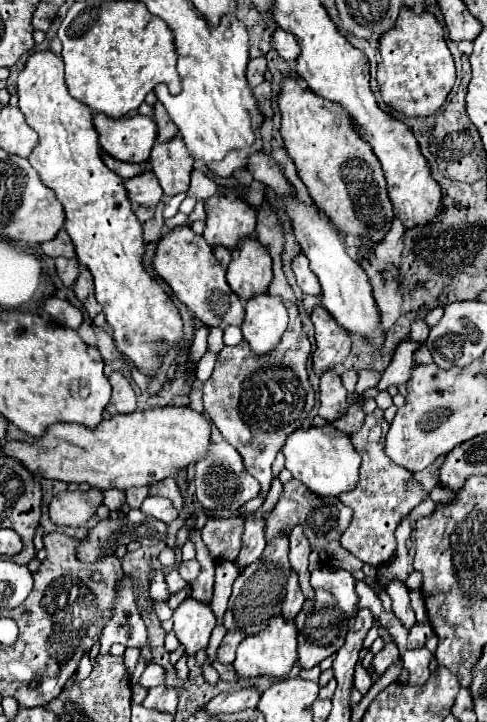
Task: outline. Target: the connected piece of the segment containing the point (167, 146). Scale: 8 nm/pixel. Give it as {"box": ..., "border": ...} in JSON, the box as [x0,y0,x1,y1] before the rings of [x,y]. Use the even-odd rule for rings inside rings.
{"box":[150,136,194,196],"border":[[[174,136],[168,142],[156,142],[150,156],[150,168],[156,174],[166,196],[176,196],[188,190],[190,172],[194,168],[194,158],[186,152],[182,136]]]}

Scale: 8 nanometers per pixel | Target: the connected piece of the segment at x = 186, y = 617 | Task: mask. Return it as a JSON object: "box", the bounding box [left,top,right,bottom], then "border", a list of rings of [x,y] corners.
{"box":[172,598,216,656],"border":[[[186,598],[172,614],[174,622],[174,634],[184,644],[186,652],[194,656],[198,650],[204,650],[208,646],[210,634],[216,626],[216,616],[210,608],[210,604]]]}

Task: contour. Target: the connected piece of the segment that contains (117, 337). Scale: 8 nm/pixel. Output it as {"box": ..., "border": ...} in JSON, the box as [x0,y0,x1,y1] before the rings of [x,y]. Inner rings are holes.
{"box":[18,50,184,378],"border":[[[50,50],[36,52],[28,58],[24,70],[18,76],[18,98],[20,98],[18,106],[26,118],[26,124],[32,130],[36,130],[40,138],[38,146],[34,148],[28,160],[32,168],[38,172],[40,180],[54,190],[56,198],[64,206],[66,212],[64,228],[76,246],[78,262],[86,266],[94,276],[96,300],[104,306],[106,322],[112,328],[114,346],[134,368],[138,368],[138,372],[142,372],[148,378],[154,378],[162,366],[164,356],[184,342],[184,326],[174,302],[142,266],[142,252],[144,252],[142,228],[132,212],[124,180],[116,172],[108,170],[100,158],[98,132],[92,124],[92,110],[68,94],[64,82],[62,58],[58,58]]]}

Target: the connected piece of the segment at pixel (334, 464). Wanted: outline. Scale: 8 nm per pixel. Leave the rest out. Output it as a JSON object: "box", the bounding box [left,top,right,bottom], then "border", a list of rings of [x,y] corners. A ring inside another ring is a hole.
{"box":[282,424,360,498],"border":[[[326,424],[322,428],[310,426],[308,430],[298,428],[286,440],[282,452],[286,456],[286,468],[292,472],[292,476],[320,498],[338,498],[340,494],[354,490],[358,484],[360,456],[354,452],[350,434],[340,432],[332,424]]]}

